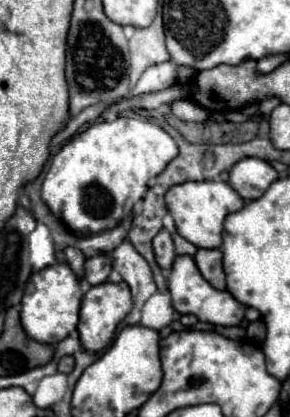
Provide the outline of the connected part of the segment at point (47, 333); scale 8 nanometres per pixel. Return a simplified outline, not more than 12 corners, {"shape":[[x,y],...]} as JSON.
{"shape":[[67,263],[33,273],[25,333],[57,345],[75,331],[83,293]]}

